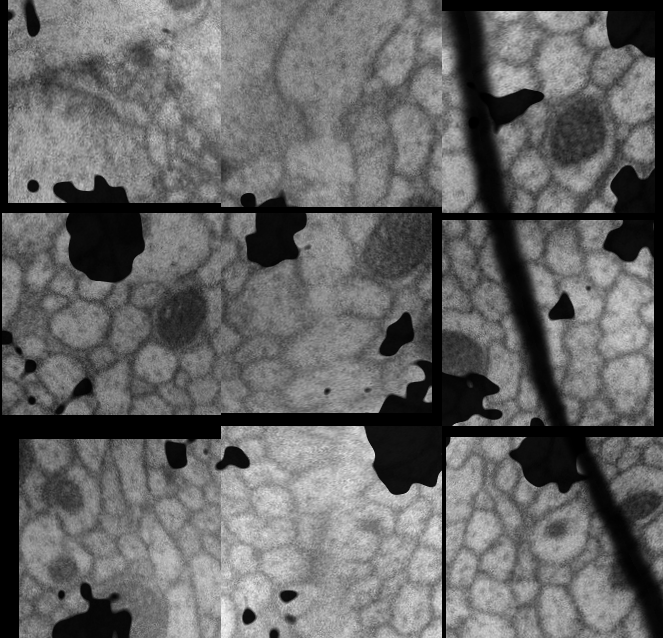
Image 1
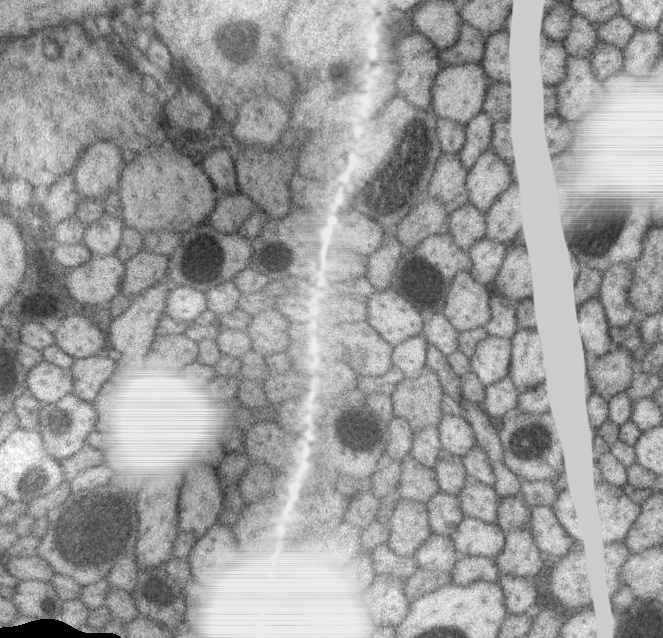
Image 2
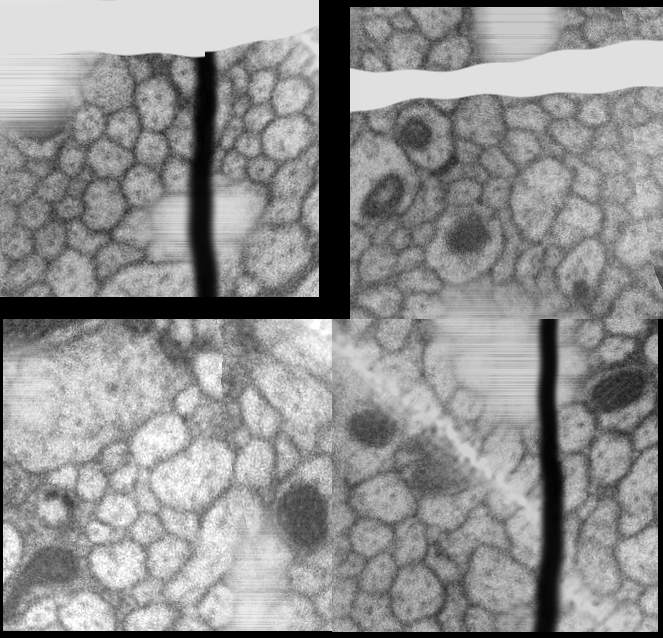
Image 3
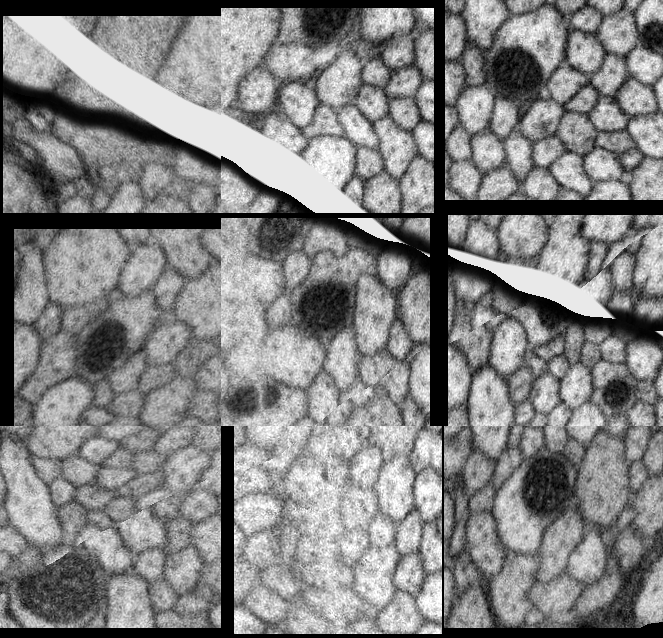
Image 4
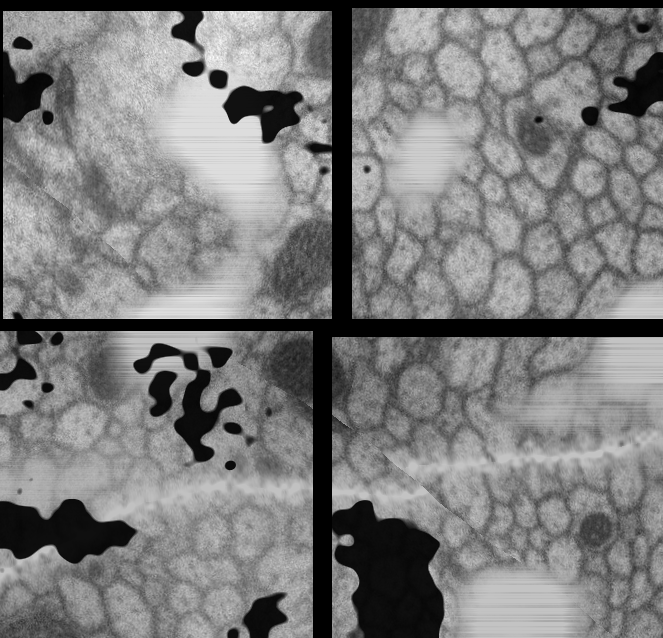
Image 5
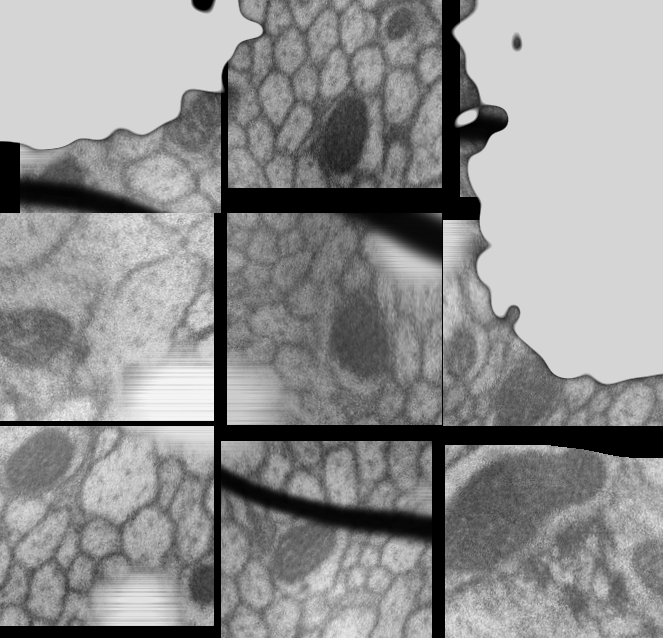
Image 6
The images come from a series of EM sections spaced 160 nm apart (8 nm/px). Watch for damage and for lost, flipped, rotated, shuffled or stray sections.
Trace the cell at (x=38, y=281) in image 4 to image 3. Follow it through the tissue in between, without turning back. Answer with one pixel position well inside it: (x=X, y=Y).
(x=117, y=510)

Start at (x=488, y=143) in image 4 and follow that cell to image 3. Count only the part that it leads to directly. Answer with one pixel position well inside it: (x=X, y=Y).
(x=617, y=349)

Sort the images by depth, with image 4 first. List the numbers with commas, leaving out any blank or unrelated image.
4, 5, 1, 2, 6, 3

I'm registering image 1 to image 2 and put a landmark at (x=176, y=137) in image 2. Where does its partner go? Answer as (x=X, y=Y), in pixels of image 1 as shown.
(x=189, y=189)

